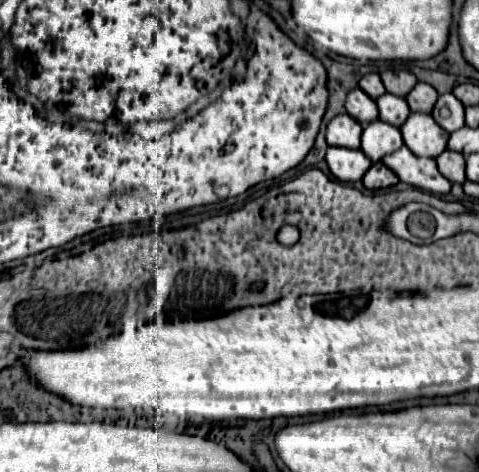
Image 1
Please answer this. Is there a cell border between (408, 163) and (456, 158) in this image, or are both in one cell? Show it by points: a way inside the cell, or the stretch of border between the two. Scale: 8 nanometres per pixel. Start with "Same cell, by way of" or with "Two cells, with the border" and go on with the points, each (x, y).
Two cells, with the border (435, 159), (435, 161), (437, 162), (438, 170), (442, 173), (442, 176), (445, 176), (452, 183)

